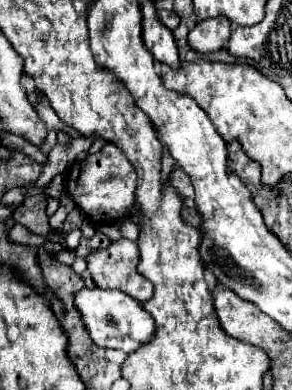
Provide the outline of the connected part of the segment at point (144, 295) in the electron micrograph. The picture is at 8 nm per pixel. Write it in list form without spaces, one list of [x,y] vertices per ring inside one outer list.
[[[121,238],[103,250],[91,252],[85,260],[87,270],[99,288],[121,290],[133,296],[139,304],[147,302],[153,296],[153,284],[135,268],[139,262],[135,242]]]

